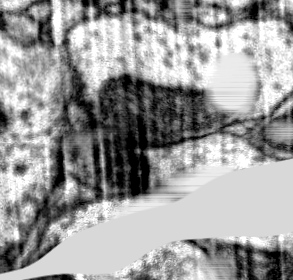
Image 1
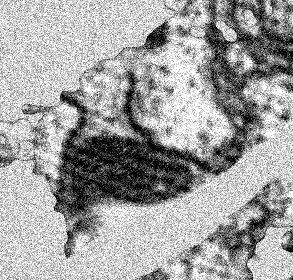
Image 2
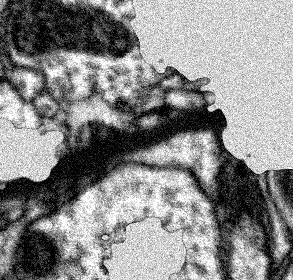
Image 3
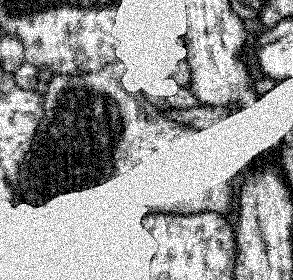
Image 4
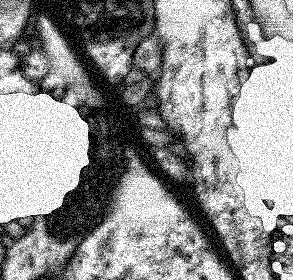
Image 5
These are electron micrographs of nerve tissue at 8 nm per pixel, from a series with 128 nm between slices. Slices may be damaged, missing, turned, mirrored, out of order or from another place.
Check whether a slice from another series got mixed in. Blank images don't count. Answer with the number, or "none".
none

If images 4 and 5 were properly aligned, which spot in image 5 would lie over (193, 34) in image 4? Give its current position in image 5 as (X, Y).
(191, 59)

